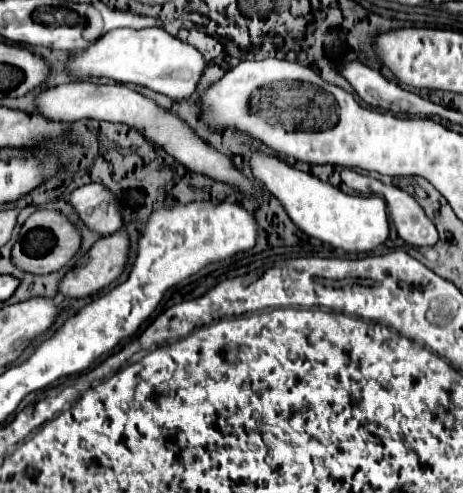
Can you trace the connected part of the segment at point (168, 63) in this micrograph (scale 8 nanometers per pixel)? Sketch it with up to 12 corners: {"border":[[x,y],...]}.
{"border":[[117,28],[69,60],[173,98],[195,94],[205,58],[165,28]]}

